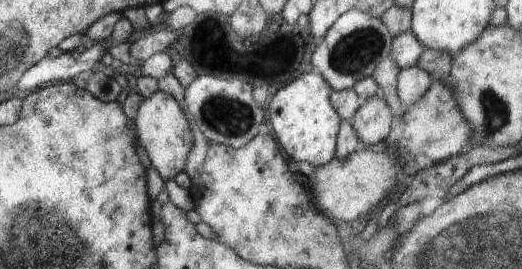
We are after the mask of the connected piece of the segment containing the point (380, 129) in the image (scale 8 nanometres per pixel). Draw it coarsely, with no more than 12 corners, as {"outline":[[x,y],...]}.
{"outline":[[381,94],[354,114],[352,128],[368,148],[390,134],[394,115]]}

